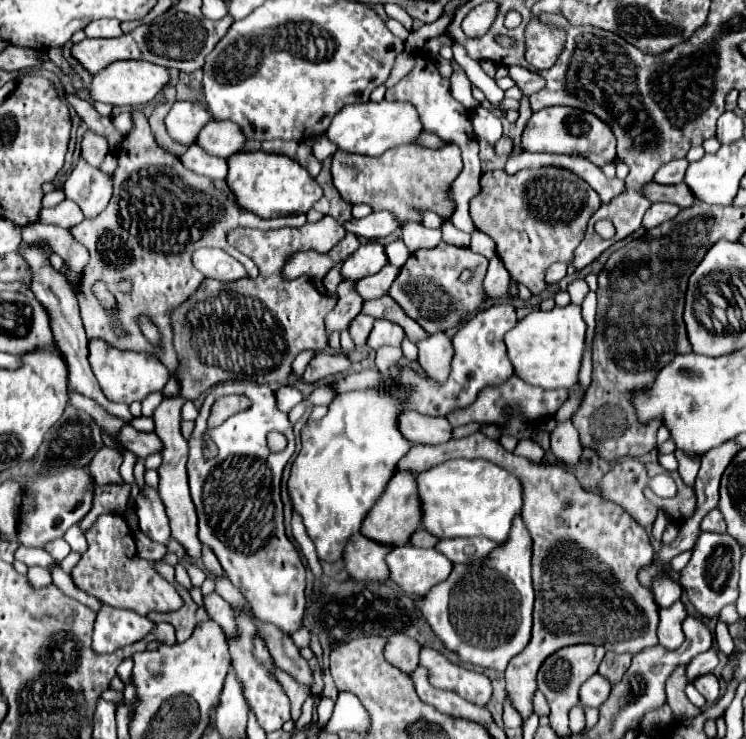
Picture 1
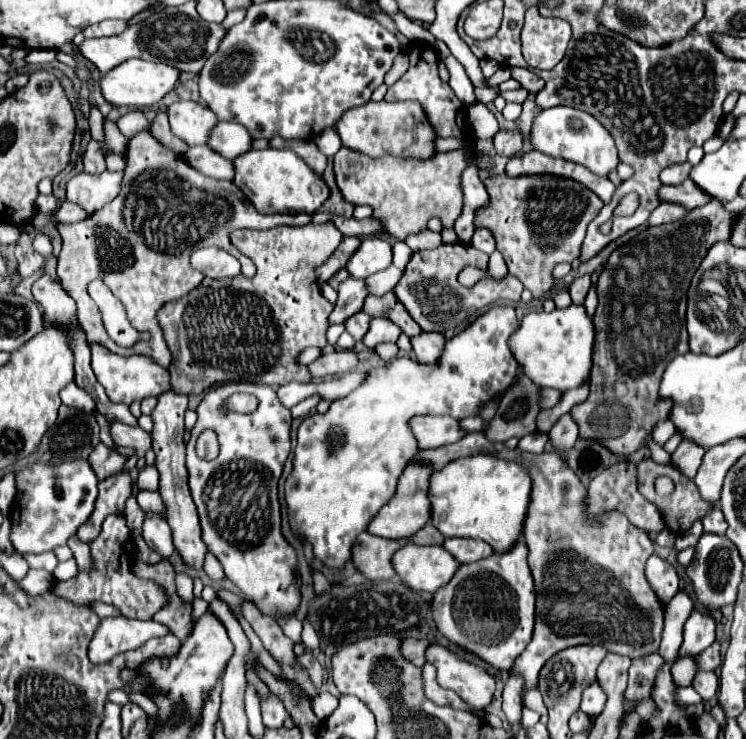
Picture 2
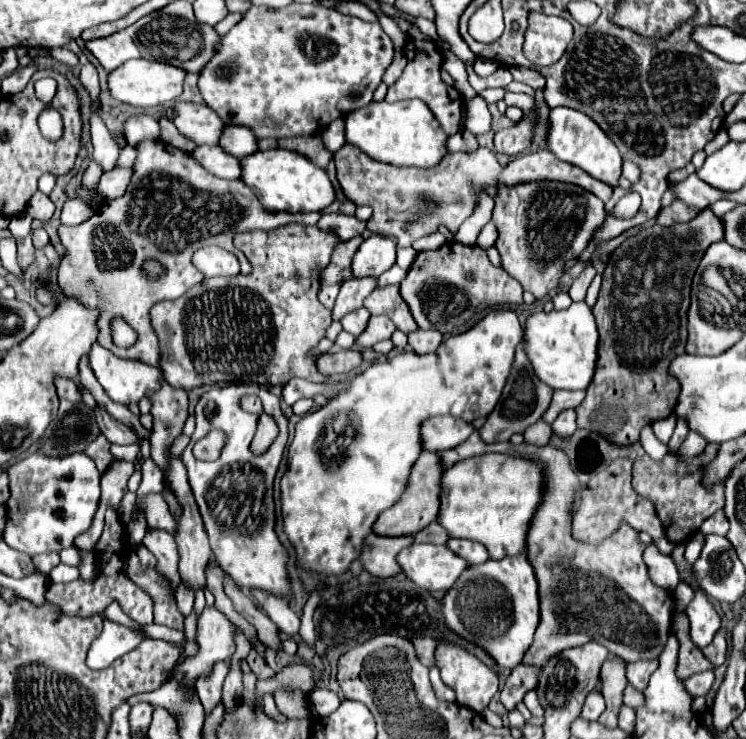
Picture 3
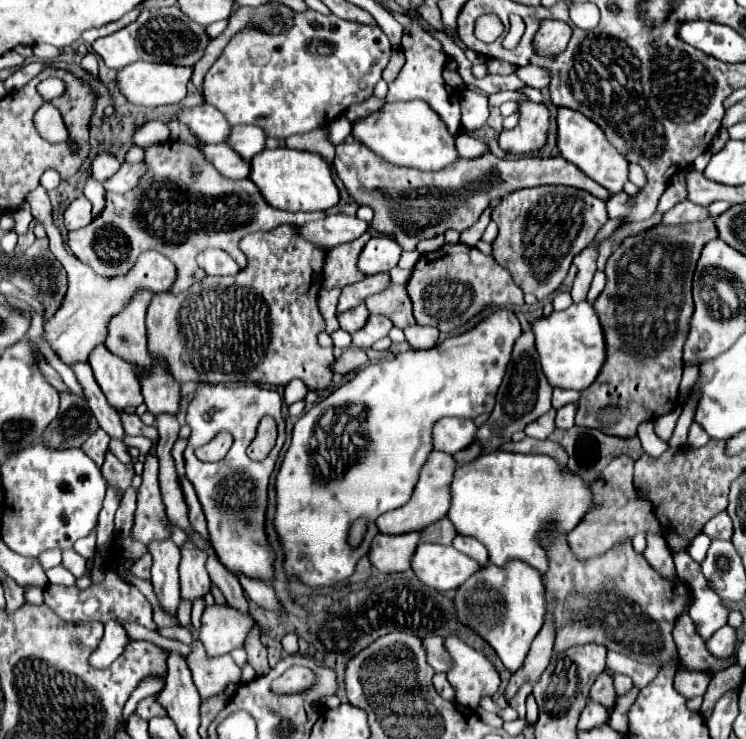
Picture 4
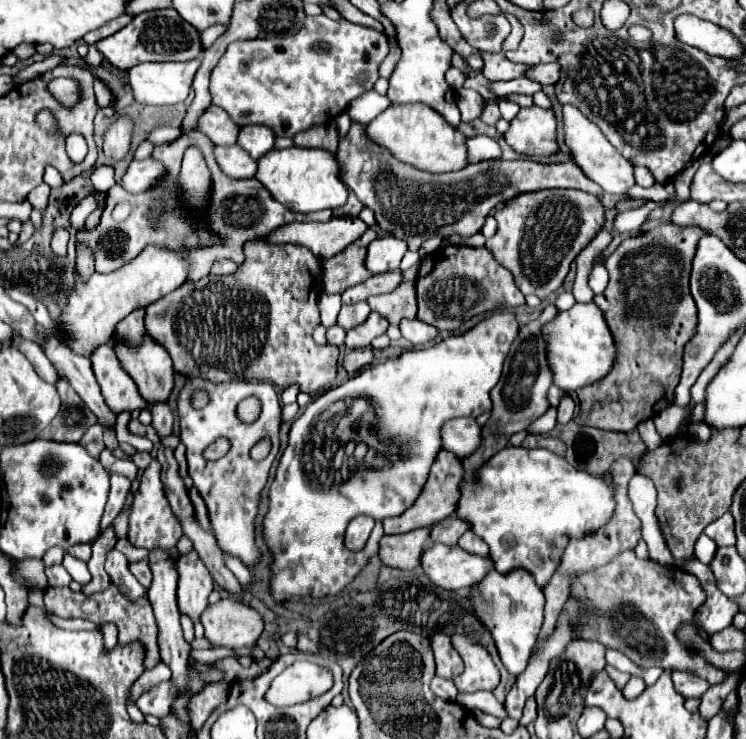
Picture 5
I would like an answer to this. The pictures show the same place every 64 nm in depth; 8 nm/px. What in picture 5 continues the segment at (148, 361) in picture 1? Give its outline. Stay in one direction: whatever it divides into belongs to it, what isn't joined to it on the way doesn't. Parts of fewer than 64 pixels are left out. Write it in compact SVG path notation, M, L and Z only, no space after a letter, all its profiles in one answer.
M110 344L98 346L92 352L90 360L102 398L114 414L120 414L124 410L132 412L146 408L146 400L138 394L134 380L122 370L118 358L114 358L114 350Z

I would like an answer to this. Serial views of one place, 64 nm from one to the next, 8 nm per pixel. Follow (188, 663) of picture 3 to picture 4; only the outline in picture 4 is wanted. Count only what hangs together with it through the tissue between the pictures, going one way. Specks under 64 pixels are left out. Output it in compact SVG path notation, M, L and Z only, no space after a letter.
M214 604L206 606L201 617L200 642L206 646L208 656L222 656L234 648L242 648L248 632L256 626L256 618L248 612L240 612L230 604Z

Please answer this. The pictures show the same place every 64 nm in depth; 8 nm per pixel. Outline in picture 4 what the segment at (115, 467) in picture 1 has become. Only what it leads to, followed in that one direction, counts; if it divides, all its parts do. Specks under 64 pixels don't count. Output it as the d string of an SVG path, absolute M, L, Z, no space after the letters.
M98 428L98 430L92 432L90 438L82 444L84 452L86 452L98 466L102 464L102 458L104 458L104 454L106 454L106 450L108 450L108 440L110 440L110 436L108 436L102 428Z

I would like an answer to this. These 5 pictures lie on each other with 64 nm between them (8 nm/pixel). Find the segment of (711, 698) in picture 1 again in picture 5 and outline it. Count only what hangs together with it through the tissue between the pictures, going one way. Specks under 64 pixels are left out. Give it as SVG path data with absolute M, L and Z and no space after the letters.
M672 672L672 682L684 698L700 698L708 690L708 682L690 672Z

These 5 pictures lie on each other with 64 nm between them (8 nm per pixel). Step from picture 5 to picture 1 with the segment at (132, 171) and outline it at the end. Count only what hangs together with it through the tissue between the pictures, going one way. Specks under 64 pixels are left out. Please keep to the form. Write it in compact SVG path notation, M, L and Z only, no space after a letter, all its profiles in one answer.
M80 158L64 182L64 194L66 198L74 198L86 218L96 218L112 198L112 176L88 166L84 158Z

